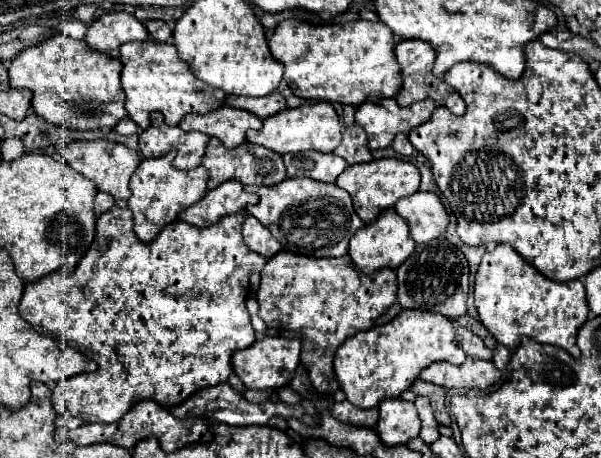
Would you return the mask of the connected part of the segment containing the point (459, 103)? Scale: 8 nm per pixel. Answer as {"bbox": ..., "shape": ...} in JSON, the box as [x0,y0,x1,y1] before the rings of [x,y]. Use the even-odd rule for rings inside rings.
{"bbox":[441,90,465,116],"shape":[[[451,90],[451,104],[441,104],[441,106],[447,106],[457,116],[465,114],[465,100],[455,90]]]}

